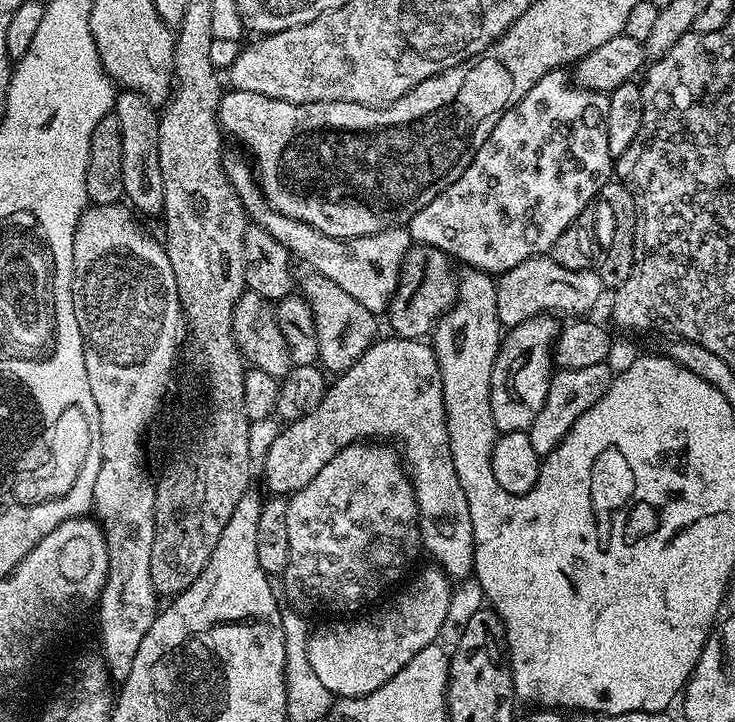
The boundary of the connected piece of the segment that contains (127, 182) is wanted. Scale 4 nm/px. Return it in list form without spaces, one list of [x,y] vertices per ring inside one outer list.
[[[124,90],[117,95],[114,111],[122,122],[122,182],[127,203],[141,217],[163,217],[162,162],[158,162],[160,117],[157,109],[144,96]]]

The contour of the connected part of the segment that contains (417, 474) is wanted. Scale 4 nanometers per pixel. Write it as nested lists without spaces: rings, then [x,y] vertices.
[[[395,334],[389,337],[389,340],[377,339],[357,358],[354,366],[339,373],[310,414],[281,427],[274,446],[262,458],[268,478],[267,491],[291,494],[302,490],[346,446],[367,438],[398,436],[404,443],[402,452],[410,467],[416,505],[420,508],[423,551],[436,559],[435,567],[445,576],[463,582],[474,572],[474,526],[470,522],[466,490],[462,490],[458,470],[454,470],[436,353],[431,343],[423,339],[401,340]]]

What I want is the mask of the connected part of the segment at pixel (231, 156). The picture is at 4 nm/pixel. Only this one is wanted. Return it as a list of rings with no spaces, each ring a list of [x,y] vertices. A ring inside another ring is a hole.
[[[225,151],[221,155],[220,164],[224,167],[224,174],[232,189],[238,194],[249,217],[260,227],[265,228],[270,234],[270,238],[278,238],[278,242],[282,242],[285,250],[295,259],[297,256],[298,259],[305,260],[311,271],[322,274],[326,278],[330,278],[330,282],[342,286],[342,290],[346,290],[346,294],[350,294],[350,298],[362,302],[362,306],[366,306],[366,310],[370,310],[374,314],[383,313],[396,289],[402,258],[408,247],[414,243],[407,227],[387,228],[373,236],[359,236],[353,240],[339,240],[322,234],[306,222],[277,212],[265,199],[249,157],[243,151],[240,152]]]

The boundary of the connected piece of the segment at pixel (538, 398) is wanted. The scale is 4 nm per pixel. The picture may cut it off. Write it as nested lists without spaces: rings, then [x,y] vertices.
[[[552,314],[532,316],[503,333],[488,383],[490,414],[494,414],[497,433],[527,432],[534,418],[538,418],[538,410],[542,410],[542,402],[546,402],[546,390],[550,390],[552,381],[554,341],[562,329],[556,320]]]

